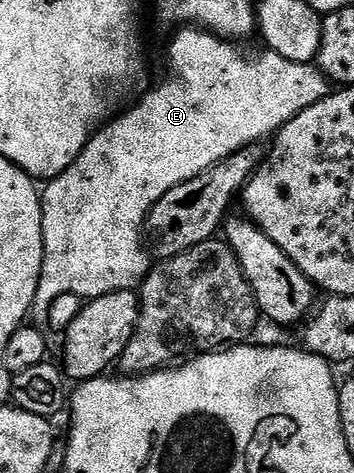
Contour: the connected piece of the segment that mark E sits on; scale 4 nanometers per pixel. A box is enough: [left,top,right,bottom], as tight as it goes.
[34,27,330,315]

